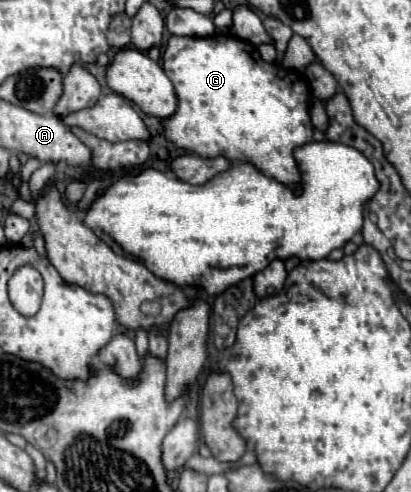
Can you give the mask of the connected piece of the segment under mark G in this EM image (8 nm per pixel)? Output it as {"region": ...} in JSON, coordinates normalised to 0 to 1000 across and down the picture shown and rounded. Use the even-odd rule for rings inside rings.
{"region":[[[557,71],[513,75],[416,75],[397,108],[397,144],[426,173],[436,201],[431,230],[401,242],[401,278],[431,299],[455,303],[484,319],[547,319],[557,331],[611,331],[640,356],[698,376],[718,392],[732,388],[732,356],[718,331],[718,299],[762,287],[762,250],[752,230],[757,181],[732,148],[684,144],[664,128],[630,116],[625,96]]]}

